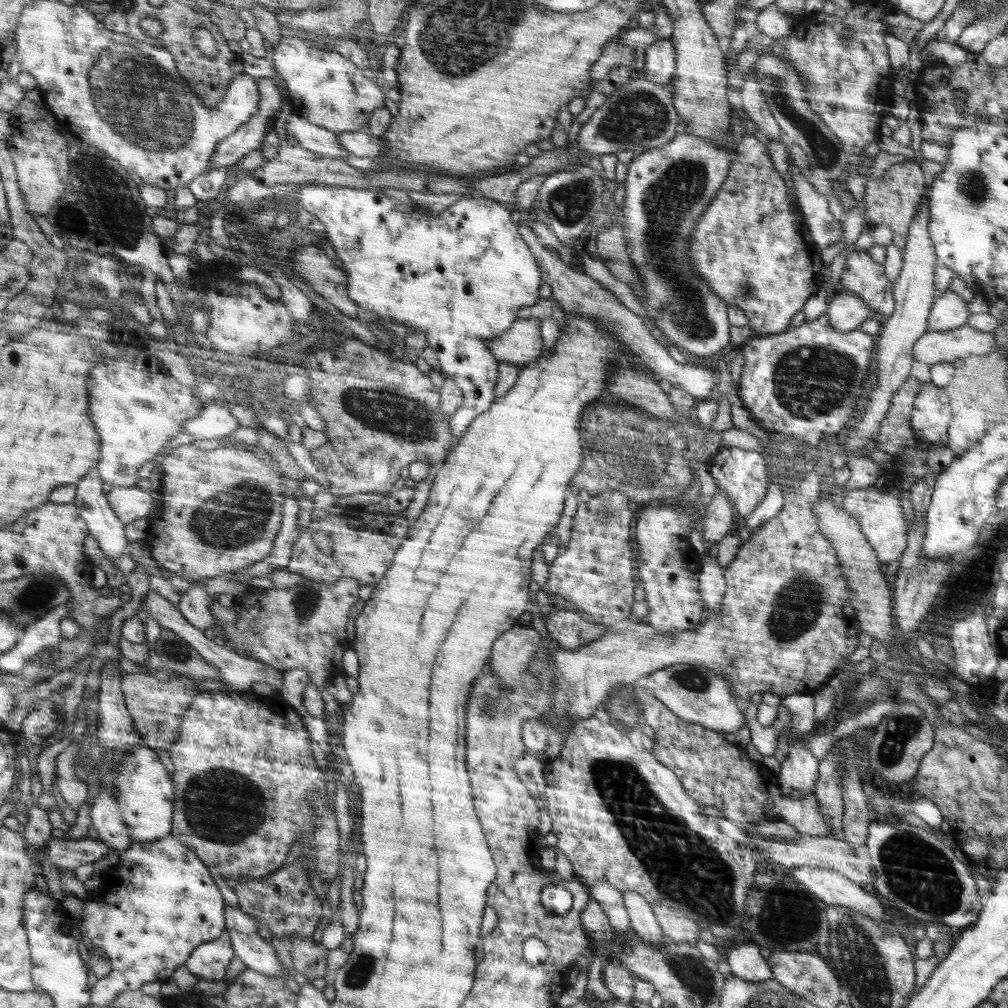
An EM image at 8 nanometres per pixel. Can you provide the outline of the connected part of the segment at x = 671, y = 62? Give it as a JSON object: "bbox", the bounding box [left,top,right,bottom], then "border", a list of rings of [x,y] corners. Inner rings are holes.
{"bbox":[640,39,676,86],"border":[[[660,39],[654,41],[646,48],[646,57],[644,60],[644,69],[640,72],[643,78],[658,84],[666,86],[673,80],[674,71],[676,71],[676,52],[672,46],[671,39]]]}

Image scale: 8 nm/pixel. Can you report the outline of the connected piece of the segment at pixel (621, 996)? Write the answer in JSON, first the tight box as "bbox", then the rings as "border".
{"bbox":[602,961,636,1003],"border":[[[608,961],[603,967],[602,976],[604,985],[614,997],[627,1003],[634,1000],[636,978],[624,965]]]}

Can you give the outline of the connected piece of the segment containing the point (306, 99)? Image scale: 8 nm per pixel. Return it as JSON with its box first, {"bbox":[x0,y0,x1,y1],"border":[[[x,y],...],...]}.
{"bbox":[271,36,384,134],"border":[[[288,36],[282,37],[276,48],[271,50],[271,58],[275,71],[286,81],[289,102],[293,108],[291,112],[308,120],[311,124],[326,128],[336,134],[360,131],[360,128],[366,124],[366,120],[370,118],[370,114],[376,108],[384,107],[382,90],[376,84],[372,84],[370,80],[366,80],[358,66],[354,66],[350,60],[346,60],[336,51],[318,50],[302,38]]]}

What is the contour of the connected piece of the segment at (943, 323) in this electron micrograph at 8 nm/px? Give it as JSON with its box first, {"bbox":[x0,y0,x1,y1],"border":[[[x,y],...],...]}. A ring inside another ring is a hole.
{"bbox":[928,288,968,333],"border":[[[950,288],[935,297],[928,317],[928,333],[946,332],[960,328],[967,324],[968,306],[966,300],[962,300],[956,292]]]}

